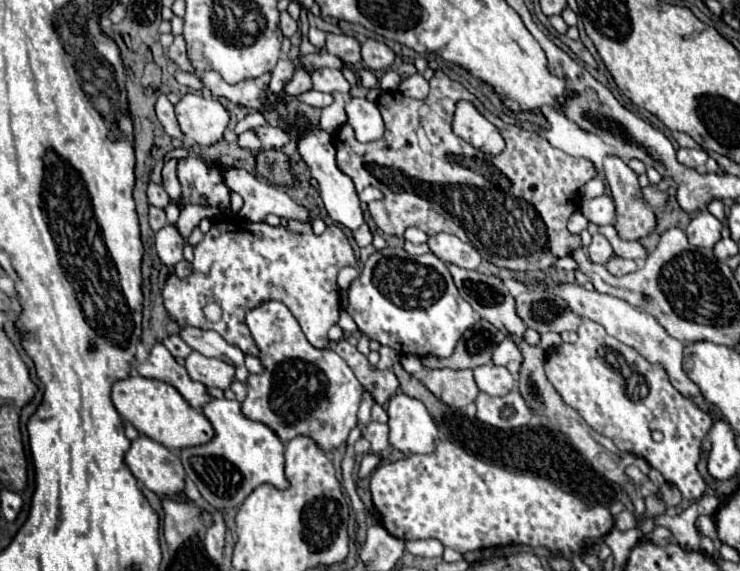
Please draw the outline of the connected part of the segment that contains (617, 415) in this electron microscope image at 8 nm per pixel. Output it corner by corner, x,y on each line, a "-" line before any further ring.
583,319
577,343
561,343
547,351
545,373
563,403
573,407
589,427
609,437
619,451
635,453
659,469
665,481
681,491
683,499
701,499
705,481
695,465
711,417
669,383
663,365
649,363
633,347
609,337
601,325

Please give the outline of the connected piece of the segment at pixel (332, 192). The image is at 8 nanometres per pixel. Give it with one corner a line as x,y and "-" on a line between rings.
291,115
287,119
283,119
285,123
285,129
295,137
295,143
297,143
297,151
299,155
303,157
305,165
309,167
311,175
319,181
319,187
321,187
321,199
325,203
325,209
329,213
329,217
341,225
345,225
347,229
357,229
357,225
361,225
365,219
363,219
363,211
361,211
361,201
355,193
355,185
353,181
349,181
349,177
345,177
345,173
341,173
335,165
335,149
333,149
333,137
315,127
305,115

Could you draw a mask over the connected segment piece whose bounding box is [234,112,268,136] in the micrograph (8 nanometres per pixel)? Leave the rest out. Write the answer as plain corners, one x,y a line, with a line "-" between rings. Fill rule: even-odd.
255,112
253,114
249,114
245,119
238,122
238,124
234,128
235,134
238,136
246,130
252,129
254,127
267,125
267,121
264,116
260,112

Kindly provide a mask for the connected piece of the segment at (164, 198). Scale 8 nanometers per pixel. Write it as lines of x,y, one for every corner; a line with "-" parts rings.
149,183
147,199
149,199
149,205
155,205
159,209
165,209
167,203
169,203
169,195
165,193
163,185
155,185
155,183

